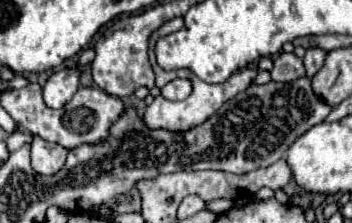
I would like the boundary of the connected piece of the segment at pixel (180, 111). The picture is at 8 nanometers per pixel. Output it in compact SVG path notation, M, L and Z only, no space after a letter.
M173 17L173 19L169 19L165 25L161 25L157 31L151 33L151 37L149 37L149 61L151 61L151 67L153 67L155 75L157 75L157 85L163 87L163 85L165 85L167 81L171 81L171 79L189 79L191 85L193 85L193 91L191 91L191 95L189 95L185 101L169 101L169 99L163 99L161 95L155 97L153 103L147 107L147 111L145 111L145 115L143 115L143 121L145 121L145 125L147 125L149 129L165 129L165 131L171 131L171 133L185 133L185 131L189 131L189 129L193 129L193 127L205 123L223 103L227 103L229 99L233 99L237 93L245 91L245 89L253 83L253 79L255 79L255 75L257 75L255 69L249 69L249 67L247 67L247 69L243 69L243 71L233 73L233 77L229 77L229 81L225 81L225 83L221 83L221 85L209 85L209 83L205 83L205 81L193 77L193 73L189 73L189 71L163 71L163 69L157 65L157 61L155 61L155 53L153 53L155 41L157 41L159 37L165 37L165 35L173 33L173 31L179 31L181 27L183 27L183 19L181 19L181 17Z

